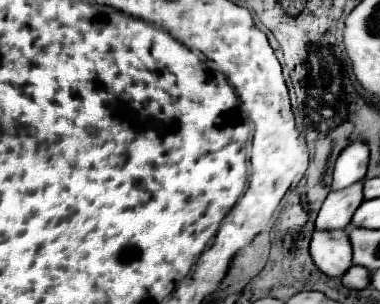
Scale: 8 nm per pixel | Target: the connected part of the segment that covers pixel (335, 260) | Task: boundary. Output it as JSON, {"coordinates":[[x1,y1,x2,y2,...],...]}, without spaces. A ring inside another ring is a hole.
{"coordinates":[[314,230,310,256,324,274,342,276,352,266,352,244,346,230]]}

